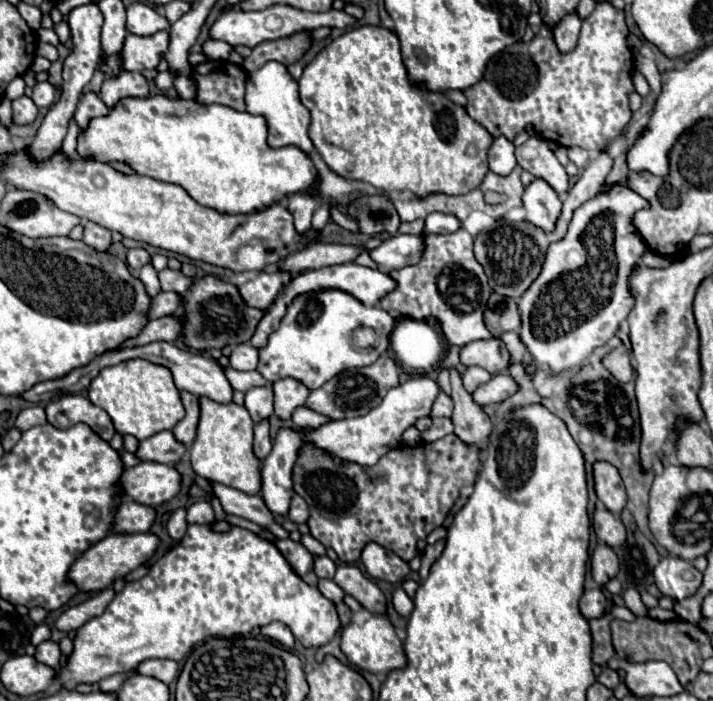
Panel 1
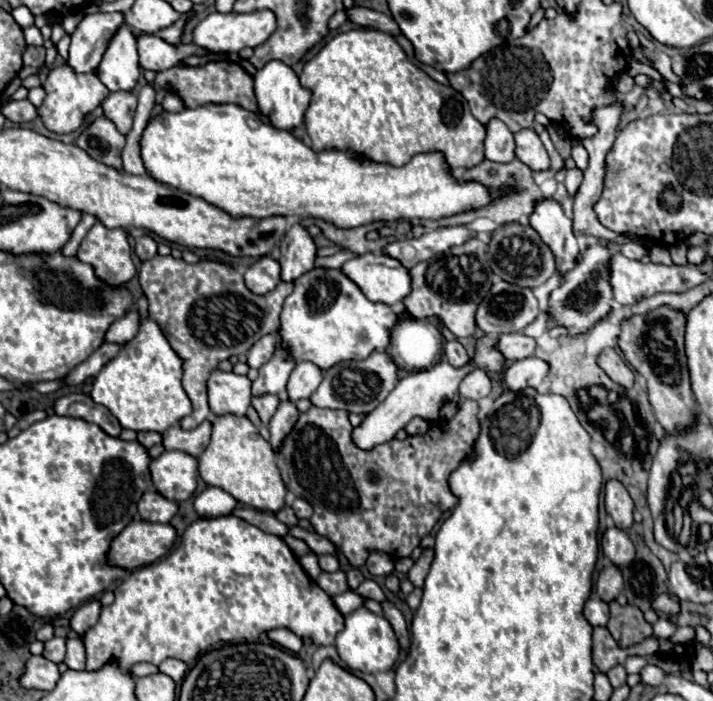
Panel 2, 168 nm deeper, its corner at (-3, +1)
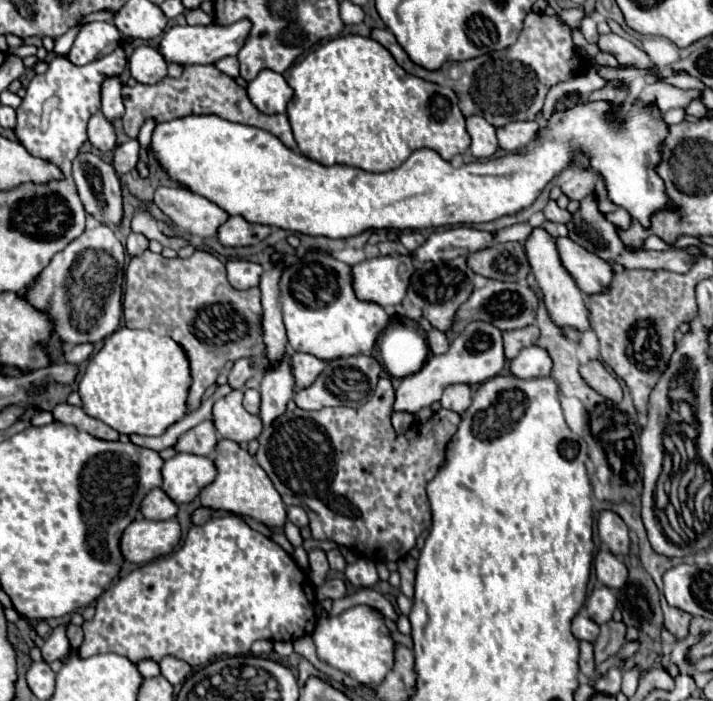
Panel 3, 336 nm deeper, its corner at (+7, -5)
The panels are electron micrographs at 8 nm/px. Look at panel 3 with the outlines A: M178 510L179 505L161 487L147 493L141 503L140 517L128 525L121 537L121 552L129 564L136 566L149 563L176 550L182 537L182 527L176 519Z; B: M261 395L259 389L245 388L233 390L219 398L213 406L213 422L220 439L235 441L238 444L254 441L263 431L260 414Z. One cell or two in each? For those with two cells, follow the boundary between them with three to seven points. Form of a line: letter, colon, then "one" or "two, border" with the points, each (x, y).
A: two, border (140, 517), (152, 520), (175, 518)
B: two, border (243, 390), (242, 405), (249, 412), (258, 415)

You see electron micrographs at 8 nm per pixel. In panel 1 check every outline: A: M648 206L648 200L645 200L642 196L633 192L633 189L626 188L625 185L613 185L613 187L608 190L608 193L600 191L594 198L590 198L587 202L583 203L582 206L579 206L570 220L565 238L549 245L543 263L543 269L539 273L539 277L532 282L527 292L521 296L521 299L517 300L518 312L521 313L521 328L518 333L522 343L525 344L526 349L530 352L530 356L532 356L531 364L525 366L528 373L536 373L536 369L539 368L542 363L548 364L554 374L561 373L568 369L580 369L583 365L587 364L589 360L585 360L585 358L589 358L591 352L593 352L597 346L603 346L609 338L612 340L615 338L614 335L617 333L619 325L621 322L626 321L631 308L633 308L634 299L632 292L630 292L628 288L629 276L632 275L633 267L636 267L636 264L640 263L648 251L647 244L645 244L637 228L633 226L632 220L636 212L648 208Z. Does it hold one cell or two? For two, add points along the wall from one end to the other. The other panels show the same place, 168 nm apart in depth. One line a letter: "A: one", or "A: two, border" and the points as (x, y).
A: one

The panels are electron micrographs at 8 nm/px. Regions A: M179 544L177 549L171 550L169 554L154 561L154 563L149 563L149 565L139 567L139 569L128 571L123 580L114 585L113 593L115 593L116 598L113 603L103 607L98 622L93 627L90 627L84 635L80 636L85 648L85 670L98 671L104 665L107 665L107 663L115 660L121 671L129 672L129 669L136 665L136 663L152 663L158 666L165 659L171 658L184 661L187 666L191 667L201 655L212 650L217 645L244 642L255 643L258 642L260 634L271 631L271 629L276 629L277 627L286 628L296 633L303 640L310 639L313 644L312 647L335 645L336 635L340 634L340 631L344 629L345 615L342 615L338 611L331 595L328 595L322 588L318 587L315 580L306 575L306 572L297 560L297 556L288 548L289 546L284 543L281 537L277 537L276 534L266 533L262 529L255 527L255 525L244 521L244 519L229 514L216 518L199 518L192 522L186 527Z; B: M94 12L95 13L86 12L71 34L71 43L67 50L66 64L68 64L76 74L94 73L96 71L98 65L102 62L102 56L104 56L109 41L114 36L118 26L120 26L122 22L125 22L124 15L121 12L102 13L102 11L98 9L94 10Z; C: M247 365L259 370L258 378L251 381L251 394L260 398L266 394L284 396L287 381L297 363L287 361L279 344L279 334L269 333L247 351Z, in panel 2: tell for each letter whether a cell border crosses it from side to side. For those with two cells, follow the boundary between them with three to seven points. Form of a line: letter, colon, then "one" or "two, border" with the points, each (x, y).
A: one
B: one
C: two, border (279, 344), (273, 355), (259, 369)

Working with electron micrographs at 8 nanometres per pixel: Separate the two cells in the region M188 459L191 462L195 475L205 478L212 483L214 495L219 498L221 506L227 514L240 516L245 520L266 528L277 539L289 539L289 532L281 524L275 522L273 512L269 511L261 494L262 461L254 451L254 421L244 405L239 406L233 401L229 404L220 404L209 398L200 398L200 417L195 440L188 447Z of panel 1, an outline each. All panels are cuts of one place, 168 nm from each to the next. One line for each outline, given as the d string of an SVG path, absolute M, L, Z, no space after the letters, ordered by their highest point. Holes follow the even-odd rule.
M200 398L200 417L195 440L188 447L188 459L191 462L195 475L205 478L209 483L224 484L237 491L250 495L261 494L262 461L254 451L254 421L244 405L239 406L233 401L229 404L220 404L209 398Z
M212 482L214 495L219 498L221 506L227 514L240 516L245 520L266 528L277 539L289 539L289 532L281 524L275 522L273 512L269 511L262 496L245 494L235 488Z

